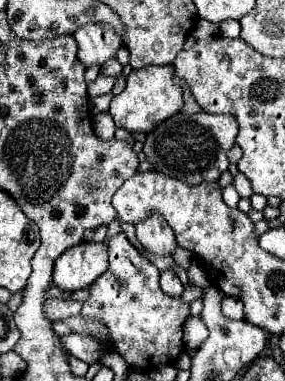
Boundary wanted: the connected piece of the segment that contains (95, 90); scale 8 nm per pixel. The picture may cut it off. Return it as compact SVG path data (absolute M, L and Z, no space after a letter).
M100 75L94 83L88 85L88 95L90 97L96 97L96 95L110 93L112 87L114 87L114 83L116 83L116 77L104 77L104 75Z

